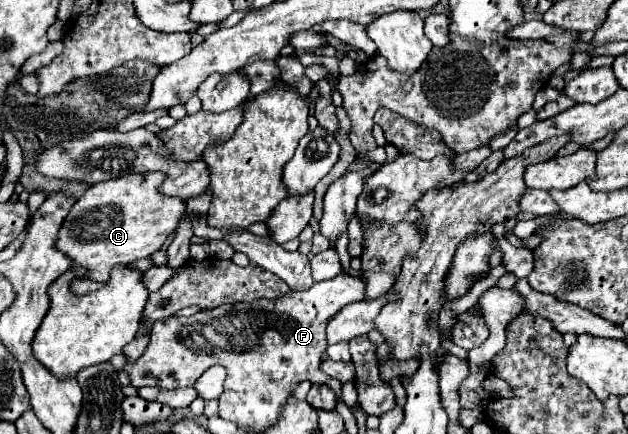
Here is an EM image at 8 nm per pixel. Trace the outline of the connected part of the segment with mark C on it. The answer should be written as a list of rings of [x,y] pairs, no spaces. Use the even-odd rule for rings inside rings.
[[[164,173],[122,175],[96,183],[70,209],[58,233],[58,249],[74,259],[76,267],[86,267],[90,281],[108,281],[110,271],[118,263],[134,263],[160,251],[170,233],[176,231],[186,201],[160,193]]]

